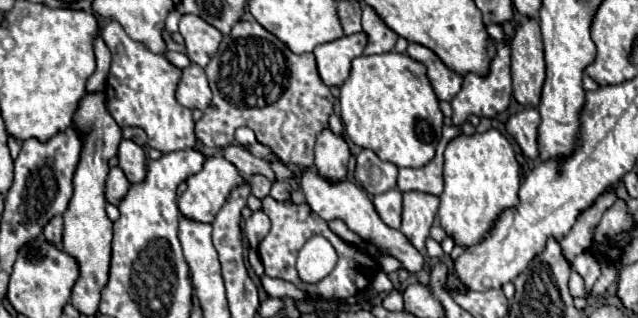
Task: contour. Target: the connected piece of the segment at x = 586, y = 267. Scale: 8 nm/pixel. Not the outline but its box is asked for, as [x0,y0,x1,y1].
[573,253,601,293]

